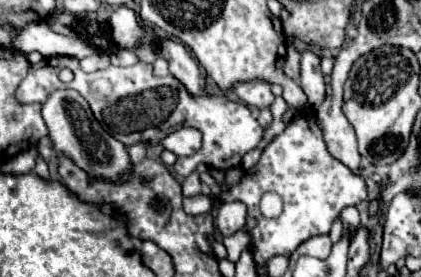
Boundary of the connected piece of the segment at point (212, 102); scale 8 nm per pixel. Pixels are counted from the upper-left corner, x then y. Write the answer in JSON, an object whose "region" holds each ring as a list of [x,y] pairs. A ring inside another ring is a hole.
{"region":[[[55,56],[43,58],[39,64],[31,64],[29,74],[17,88],[17,100],[23,104],[45,102],[47,96],[57,88],[75,88],[91,106],[93,114],[101,124],[123,144],[135,144],[143,140],[159,142],[169,132],[181,126],[193,126],[203,132],[205,138],[205,164],[215,170],[229,170],[241,166],[241,158],[257,148],[263,138],[263,128],[253,118],[251,110],[243,102],[233,102],[227,96],[215,94],[187,94],[187,88],[177,80],[167,76],[155,76],[153,66],[137,62],[127,68],[109,66],[97,72],[83,72],[77,58]],[[71,68],[75,78],[65,84],[59,80],[59,70]]]}

